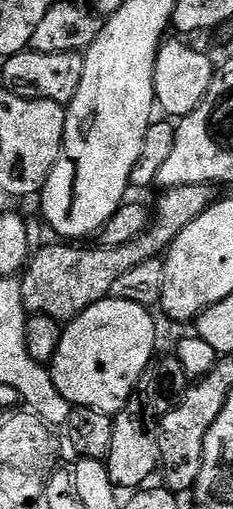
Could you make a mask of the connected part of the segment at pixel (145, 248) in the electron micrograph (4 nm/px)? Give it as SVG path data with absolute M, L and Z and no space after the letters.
M207 184L181 185L178 188L164 189L157 200L157 212L155 208L155 219L149 231L135 238L135 242L129 242L127 246L85 248L89 246L74 246L69 242L56 242L57 244L49 244L46 248L39 249L38 252L36 249L30 255L29 262L25 265L25 271L19 280L26 313L29 316L46 316L58 322L73 320L83 310L87 310L88 307L108 297L112 293L115 282L122 274L127 274L127 270L135 270L135 266L143 266L143 262L158 259L162 254L168 252L175 238L179 238L179 234L187 230L187 226L191 226L191 222L195 222L195 218L199 218L199 214L203 214L208 210L210 204L214 203L215 195L213 196L212 191L214 189Z

